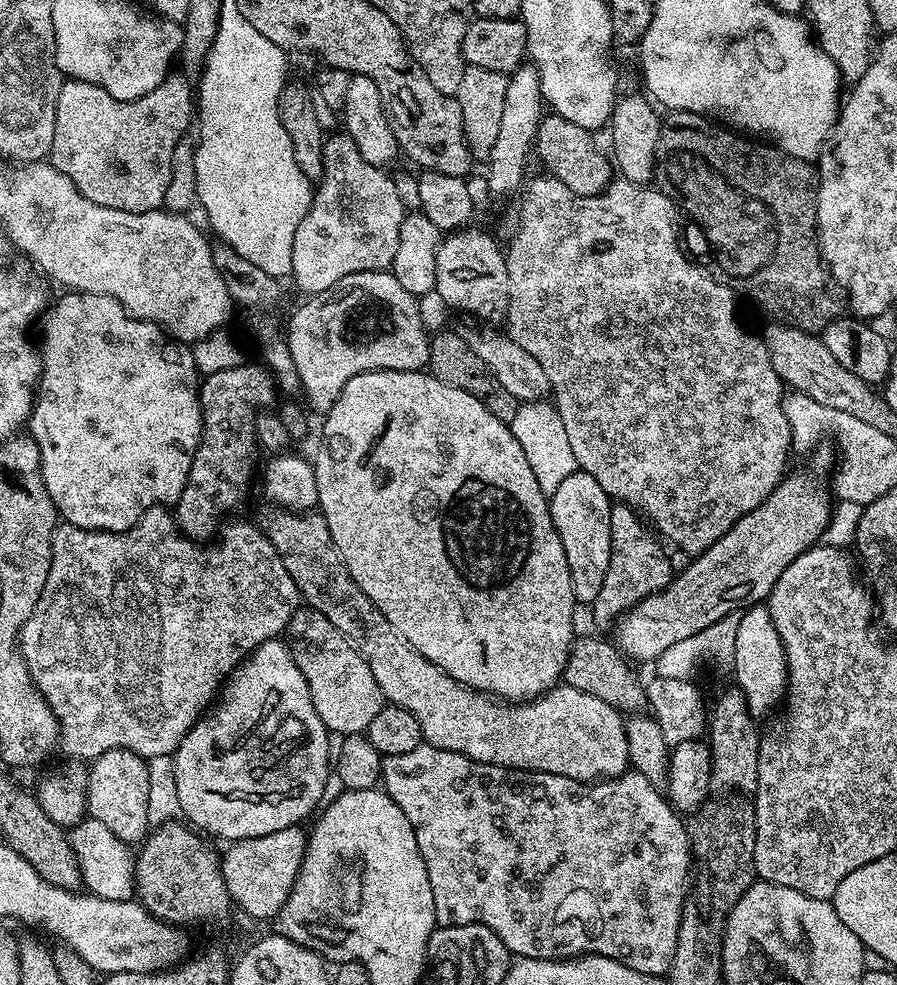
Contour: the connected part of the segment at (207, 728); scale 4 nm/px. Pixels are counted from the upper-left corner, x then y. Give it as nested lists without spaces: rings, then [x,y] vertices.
[[[280,638],[262,642],[262,646],[258,646],[255,652],[251,652],[232,672],[232,675],[224,681],[218,693],[218,699],[186,734],[186,738],[182,738],[182,742],[172,756],[174,783],[178,786],[178,802],[183,819],[193,829],[199,830],[209,837],[221,836],[222,839],[226,840],[225,842],[258,838],[262,835],[274,834],[275,831],[286,830],[287,827],[299,825],[308,815],[311,817],[317,811],[316,803],[324,796],[324,787],[328,784],[328,776],[330,780],[328,739],[330,739],[328,728],[322,722],[322,718],[318,718],[318,714],[314,710],[314,702],[310,698],[306,678],[302,678],[302,672],[298,670],[287,643]]]

